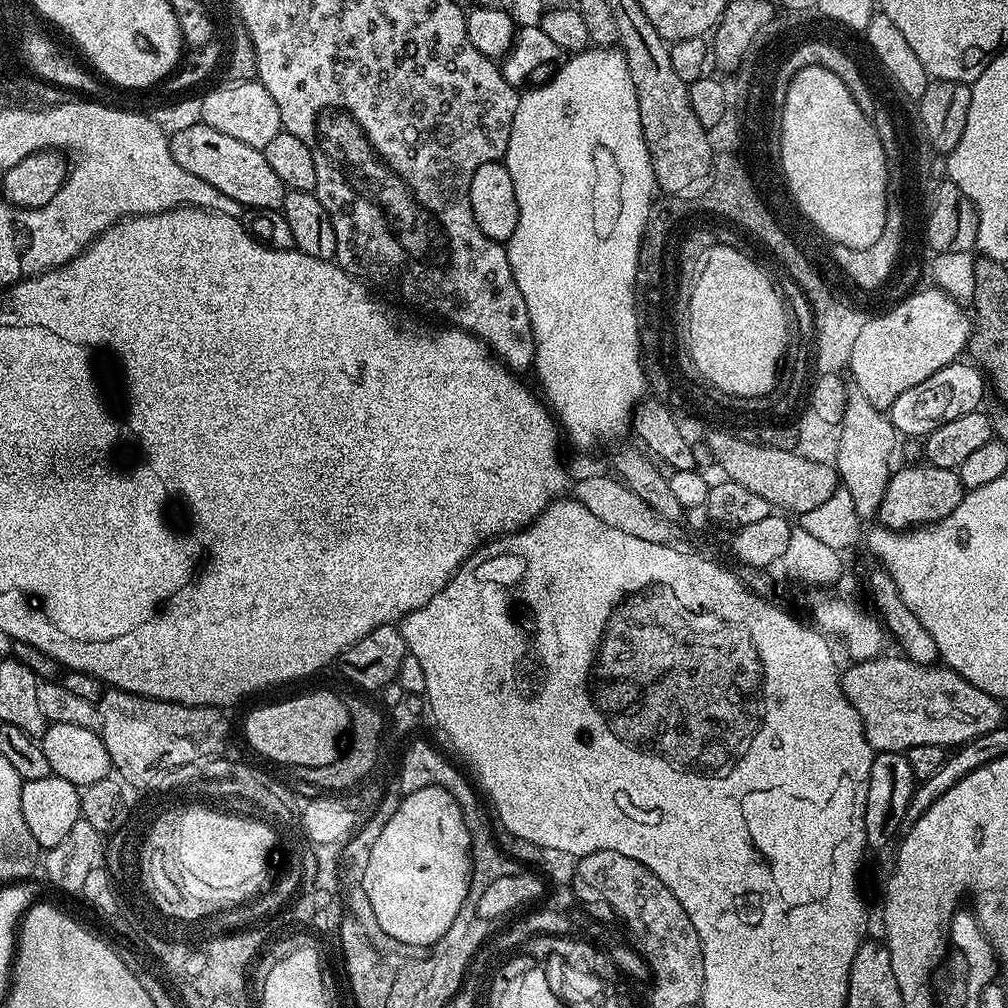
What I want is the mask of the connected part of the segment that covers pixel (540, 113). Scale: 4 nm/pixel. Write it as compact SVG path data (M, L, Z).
M589 46L582 52L569 55L550 80L545 80L539 86L529 87L521 95L514 110L514 126L510 126L510 142L506 146L502 162L506 170L510 170L510 178L514 178L514 198L518 198L518 226L514 226L514 234L506 242L508 261L514 274L514 282L518 282L522 298L526 298L534 345L534 373L536 372L541 386L544 387L543 399L550 405L563 433L566 436L568 434L578 447L592 448L603 440L616 440L624 431L629 431L632 414L636 411L637 404L641 403L645 395L643 392L646 392L640 350L642 320L636 317L638 280L631 274L630 269L636 265L640 244L643 242L640 228L644 224L644 212L650 210L650 202L657 191L646 138L642 134L638 98L634 82L630 78L628 57L623 51L616 46Z

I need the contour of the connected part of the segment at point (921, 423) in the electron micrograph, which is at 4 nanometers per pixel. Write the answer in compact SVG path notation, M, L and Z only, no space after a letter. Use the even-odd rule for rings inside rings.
M964 363L947 364L942 370L930 374L926 382L918 382L918 386L910 386L910 390L894 398L886 415L901 437L926 437L938 430L938 426L954 422L954 418L962 418L962 414L970 414L981 407L980 399L984 396L984 388L986 389L986 377L975 363Z

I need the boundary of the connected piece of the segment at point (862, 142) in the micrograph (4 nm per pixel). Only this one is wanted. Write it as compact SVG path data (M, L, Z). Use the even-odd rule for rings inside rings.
M806 66L802 70L798 70L798 74L794 74L792 80L787 81L784 88L784 109L781 116L781 166L789 174L792 193L797 196L800 204L804 204L806 218L813 220L814 226L822 229L822 234L834 236L834 243L847 248L874 246L876 220L884 220L884 164L876 164L876 144L881 137L872 133L872 130L874 130L873 121L856 105L848 89L848 84L842 82L842 78L838 78L838 74L830 74L830 70L826 70L822 66Z

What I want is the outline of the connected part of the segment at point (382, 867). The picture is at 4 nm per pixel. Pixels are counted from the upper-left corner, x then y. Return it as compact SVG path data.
M426 786L407 793L403 799L385 819L382 834L378 834L378 842L374 842L374 850L370 850L366 866L359 873L359 887L374 906L374 914L380 916L401 946L427 949L448 933L472 887L472 836L458 802L445 788Z

